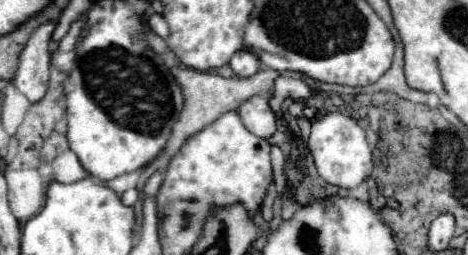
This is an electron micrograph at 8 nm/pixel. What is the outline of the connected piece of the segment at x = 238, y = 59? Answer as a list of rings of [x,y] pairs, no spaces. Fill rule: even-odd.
[[[243,49],[243,51],[237,51],[231,57],[229,67],[233,69],[233,73],[237,77],[251,77],[251,75],[255,75],[259,71],[259,61],[257,61],[257,57],[253,53]]]

